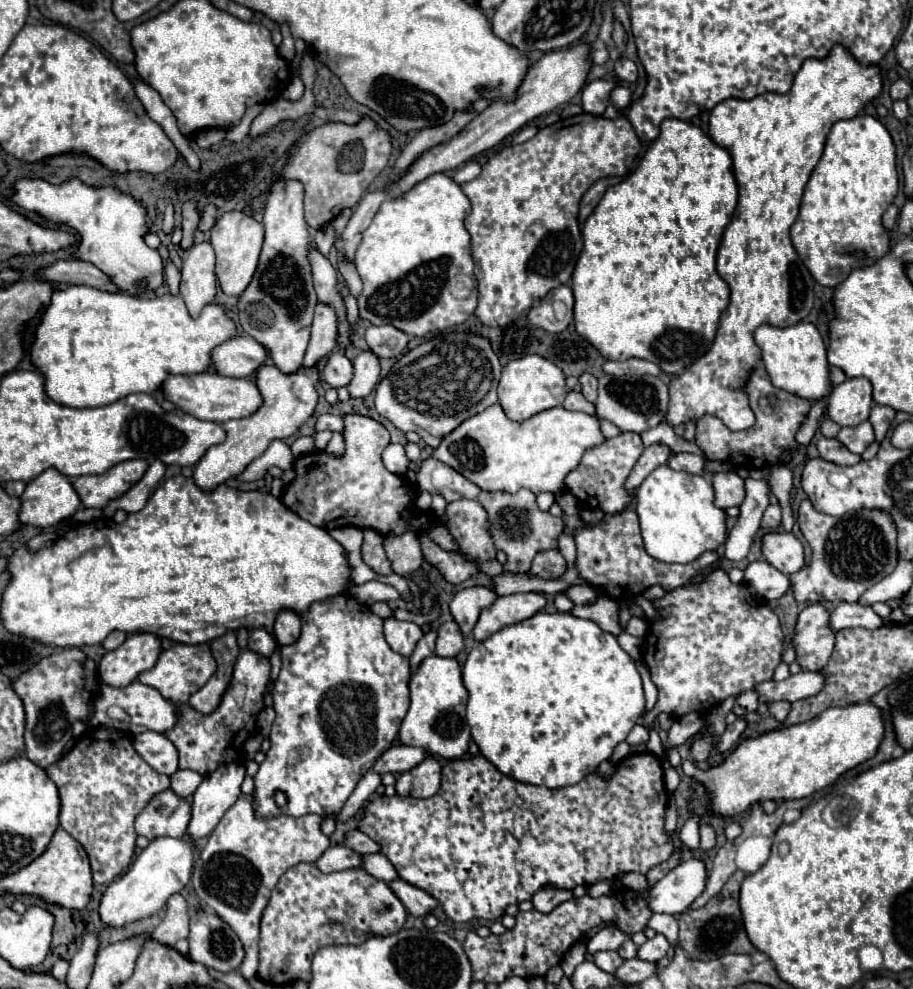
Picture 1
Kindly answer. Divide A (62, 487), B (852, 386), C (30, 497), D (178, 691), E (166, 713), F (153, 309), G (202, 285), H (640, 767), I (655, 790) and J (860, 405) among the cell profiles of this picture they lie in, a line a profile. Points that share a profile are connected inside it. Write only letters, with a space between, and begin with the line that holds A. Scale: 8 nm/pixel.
A C
B J
D
E
F
G
H I

